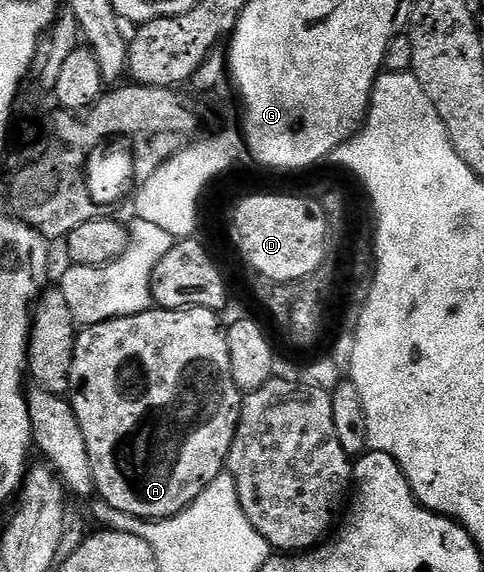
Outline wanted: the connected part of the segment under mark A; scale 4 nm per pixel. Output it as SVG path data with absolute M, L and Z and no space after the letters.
M193 306L181 310L153 308L143 310L141 314L134 316L115 318L109 322L100 322L96 326L86 326L77 333L74 364L70 372L70 401L78 416L82 436L86 436L86 452L90 456L94 472L95 491L98 493L99 501L106 503L110 508L126 512L141 520L173 518L175 514L181 514L218 475L225 473L228 453L234 444L240 419L242 392L238 384L234 384L234 372L230 372L228 331L225 323L220 323L220 317L217 311L210 308Z

